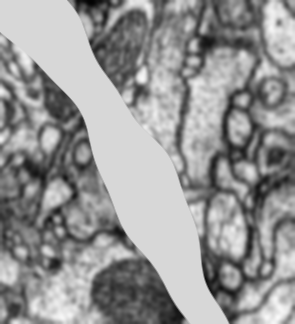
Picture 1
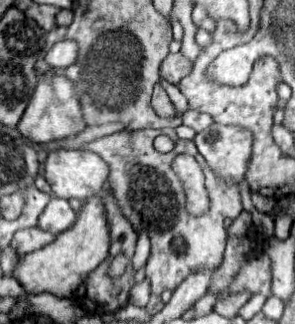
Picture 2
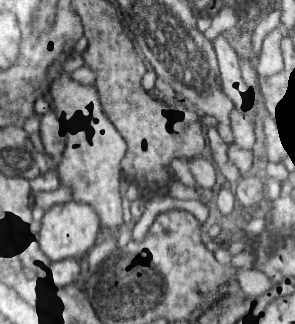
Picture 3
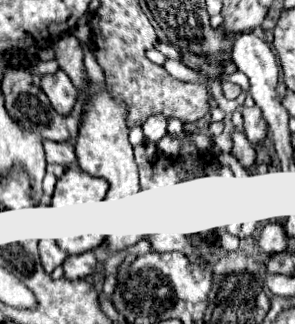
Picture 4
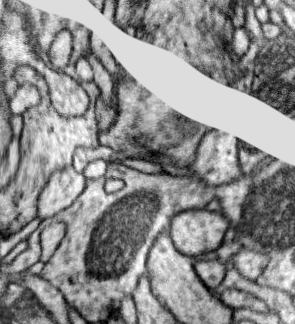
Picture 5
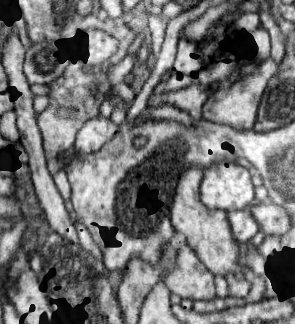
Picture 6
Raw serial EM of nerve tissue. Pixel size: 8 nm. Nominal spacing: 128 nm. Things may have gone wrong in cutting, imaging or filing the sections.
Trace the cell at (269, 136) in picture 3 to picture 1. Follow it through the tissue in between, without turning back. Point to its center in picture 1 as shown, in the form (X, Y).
(112, 64)

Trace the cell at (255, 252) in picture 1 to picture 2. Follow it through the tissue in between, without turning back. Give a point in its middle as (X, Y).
(11, 207)

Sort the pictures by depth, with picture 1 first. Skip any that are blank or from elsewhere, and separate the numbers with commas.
1, 3, 4, 6, 5, 2

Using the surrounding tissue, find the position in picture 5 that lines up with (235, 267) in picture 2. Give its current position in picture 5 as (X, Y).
(25, 296)

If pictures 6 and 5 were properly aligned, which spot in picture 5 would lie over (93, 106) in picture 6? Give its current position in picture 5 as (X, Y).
(66, 157)

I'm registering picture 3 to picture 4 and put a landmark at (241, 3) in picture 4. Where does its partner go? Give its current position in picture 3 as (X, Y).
(228, 27)

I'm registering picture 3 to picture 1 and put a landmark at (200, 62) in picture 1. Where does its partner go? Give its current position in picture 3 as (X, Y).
(74, 63)

